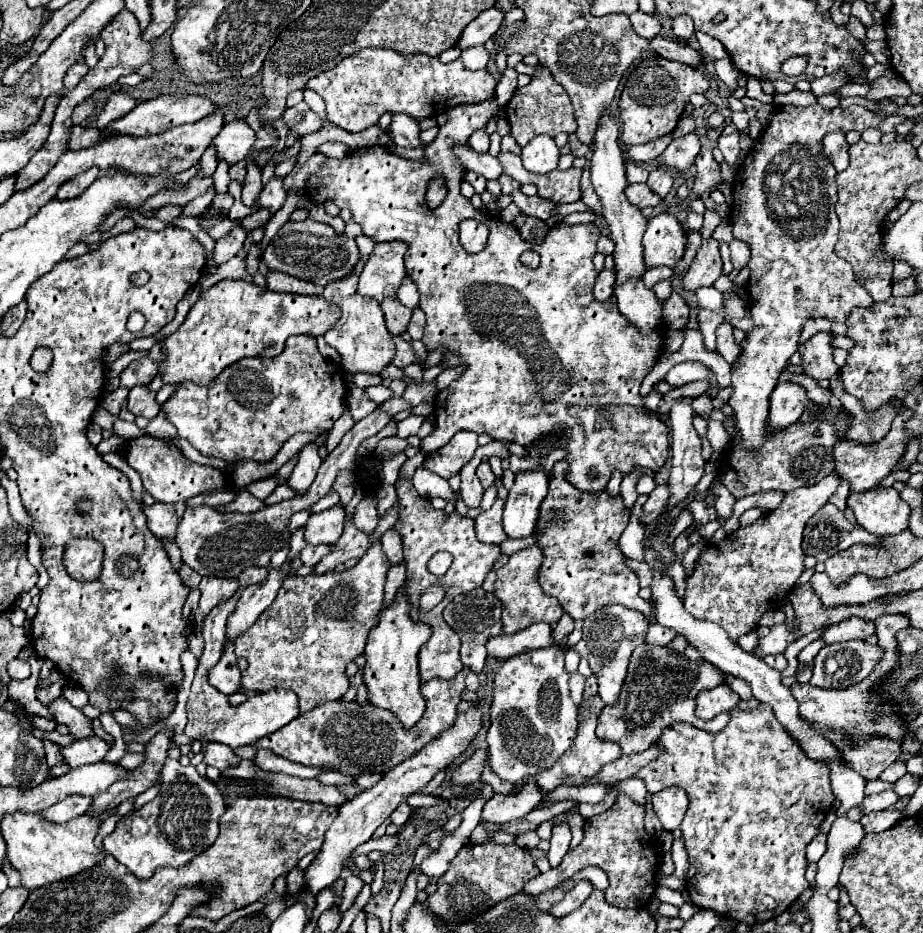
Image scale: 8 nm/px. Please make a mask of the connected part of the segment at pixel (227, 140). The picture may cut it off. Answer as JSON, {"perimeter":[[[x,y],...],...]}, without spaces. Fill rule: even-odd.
{"perimeter":[[[234,119],[226,123],[220,135],[216,135],[214,139],[218,157],[226,159],[230,165],[244,161],[254,143],[256,143],[256,131],[248,125],[246,119]]]}

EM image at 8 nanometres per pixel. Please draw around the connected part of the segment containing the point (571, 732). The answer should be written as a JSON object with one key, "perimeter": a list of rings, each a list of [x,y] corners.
{"perimeter":[[[556,647],[526,649],[508,657],[492,679],[490,729],[486,733],[492,771],[508,783],[532,777],[556,763],[572,745],[578,729],[578,707],[570,699],[564,651]]]}

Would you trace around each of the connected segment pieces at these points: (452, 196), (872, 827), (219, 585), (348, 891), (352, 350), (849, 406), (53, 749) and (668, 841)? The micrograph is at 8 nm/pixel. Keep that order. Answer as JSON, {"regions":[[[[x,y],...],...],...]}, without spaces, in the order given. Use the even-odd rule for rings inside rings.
{"regions":[[[[496,99],[452,107],[438,137],[426,147],[424,163],[398,157],[382,145],[352,151],[344,159],[326,159],[320,171],[310,175],[306,191],[316,203],[330,199],[340,209],[350,209],[362,233],[374,241],[408,241],[406,273],[418,285],[420,309],[426,313],[422,343],[430,353],[440,347],[444,349],[444,367],[454,369],[466,365],[464,373],[446,389],[446,401],[444,397],[436,397],[436,429],[420,443],[420,449],[424,453],[434,453],[458,431],[488,433],[492,439],[516,441],[520,445],[530,445],[542,435],[564,435],[564,431],[568,431],[568,445],[560,445],[568,451],[568,481],[580,491],[602,491],[614,469],[620,469],[624,475],[630,473],[634,465],[658,471],[668,457],[668,427],[658,417],[644,413],[644,403],[638,393],[648,367],[652,367],[662,353],[664,333],[654,331],[652,335],[640,335],[636,327],[620,315],[616,297],[604,303],[594,299],[592,287],[598,271],[592,265],[592,257],[596,255],[596,243],[600,239],[600,229],[594,223],[556,225],[542,245],[534,245],[524,241],[510,223],[476,211],[470,199],[462,197],[460,181],[466,169],[450,153],[450,147],[458,143],[468,145],[468,137],[476,129],[482,129],[488,117],[498,115],[498,111]],[[436,175],[444,179],[448,193],[440,207],[430,209],[426,203],[426,189]],[[462,219],[476,219],[490,229],[488,245],[476,255],[466,253],[458,241],[458,221]],[[530,249],[540,253],[542,259],[536,269],[528,269],[520,263],[520,255]],[[516,347],[536,347],[536,365]]],[[[884,809],[884,811],[872,811],[872,813],[864,815],[860,819],[860,823],[862,823],[862,827],[864,827],[866,833],[880,833],[880,831],[886,831],[892,825],[896,825],[900,819],[902,819],[900,811]]],[[[202,577],[198,589],[202,591],[202,597],[200,597],[200,605],[198,605],[198,613],[194,617],[194,625],[196,629],[200,629],[202,625],[202,619],[208,615],[208,611],[212,607],[216,607],[218,603],[230,599],[236,589],[238,589],[238,579],[216,579],[216,577]]],[[[350,875],[346,879],[346,889],[344,889],[344,895],[342,895],[342,903],[338,905],[338,911],[340,911],[340,917],[352,907],[352,903],[356,901],[360,889],[364,887],[364,881],[360,881],[356,875]]],[[[362,263],[356,265],[356,271],[352,271],[352,275],[348,275],[348,279],[340,279],[340,281],[328,283],[328,287],[324,287],[324,299],[328,303],[334,303],[340,307],[340,319],[336,321],[336,325],[332,329],[328,329],[324,333],[324,339],[328,341],[330,347],[334,347],[342,355],[342,365],[346,371],[380,373],[394,357],[394,343],[390,339],[390,331],[386,329],[380,303],[376,303],[376,299],[362,297],[356,291],[360,267],[362,267]]],[[[839,373],[831,378],[830,386],[833,394],[854,417],[849,427],[851,430],[846,432],[847,439],[871,445],[884,438],[891,428],[892,421],[898,415],[898,409],[900,409],[898,399],[888,401],[886,405],[878,407],[876,411],[865,412],[864,409],[861,409],[861,402],[844,390]]],[[[42,739],[44,749],[46,749],[46,763],[48,767],[56,767],[56,765],[64,765],[64,757],[60,755],[60,745],[52,743],[48,739]]],[[[668,787],[654,793],[652,801],[654,801],[656,815],[664,827],[664,834],[659,836],[656,844],[660,851],[669,852],[674,841],[672,831],[680,827],[688,807],[688,799],[680,787]]]]}

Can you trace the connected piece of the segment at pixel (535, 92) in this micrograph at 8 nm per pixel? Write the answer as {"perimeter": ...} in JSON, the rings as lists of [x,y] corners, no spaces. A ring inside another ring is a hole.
{"perimeter":[[[538,65],[538,73],[526,87],[516,89],[514,97],[506,105],[506,119],[510,123],[510,135],[516,139],[520,147],[524,147],[532,137],[540,133],[556,137],[562,131],[564,133],[576,131],[576,119],[572,115],[572,103],[568,99],[568,93],[560,85],[556,85],[550,71],[542,65]]]}

